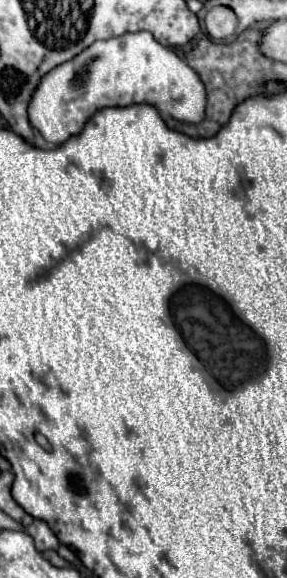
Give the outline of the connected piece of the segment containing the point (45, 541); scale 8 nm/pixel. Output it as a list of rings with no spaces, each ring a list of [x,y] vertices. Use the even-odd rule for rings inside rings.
[[[36,519],[28,529],[26,529],[30,535],[32,535],[32,539],[34,539],[34,543],[36,543],[36,549],[42,553],[42,551],[48,551],[48,549],[58,549],[58,545],[60,545],[60,541],[56,539],[56,535],[52,533],[52,529],[48,527],[48,523],[44,523],[44,521],[40,521],[40,519]]]

